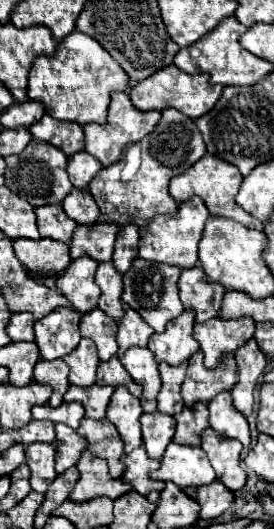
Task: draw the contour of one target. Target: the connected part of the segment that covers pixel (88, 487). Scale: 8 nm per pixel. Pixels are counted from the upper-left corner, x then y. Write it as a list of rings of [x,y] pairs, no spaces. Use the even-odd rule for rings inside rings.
[[[87,449],[81,453],[77,469],[79,469],[81,477],[69,495],[69,501],[73,501],[73,503],[85,503],[85,501],[91,501],[101,495],[105,495],[109,499],[117,499],[131,491],[131,487],[127,483],[123,483],[121,479],[111,479],[111,475],[107,471],[107,463],[95,455],[91,455]]]

